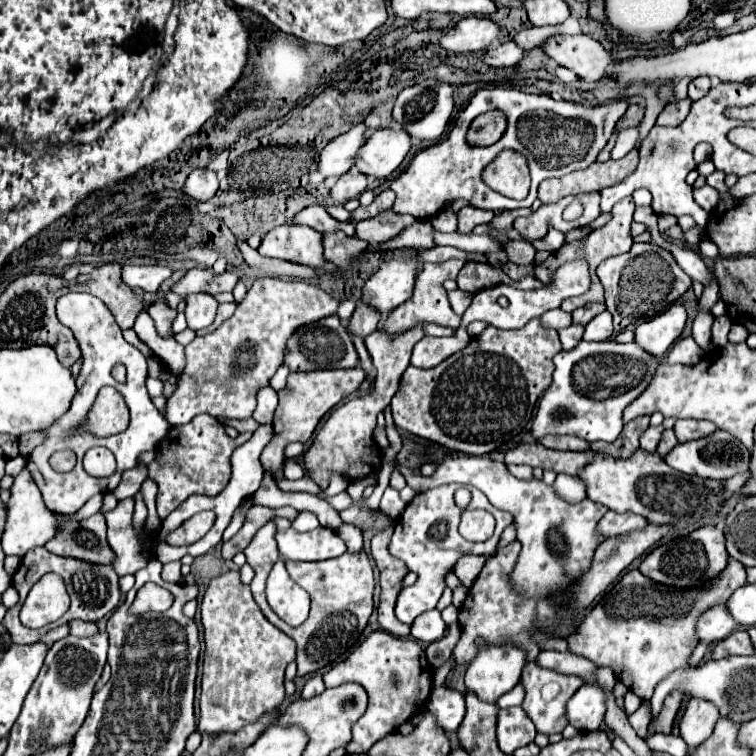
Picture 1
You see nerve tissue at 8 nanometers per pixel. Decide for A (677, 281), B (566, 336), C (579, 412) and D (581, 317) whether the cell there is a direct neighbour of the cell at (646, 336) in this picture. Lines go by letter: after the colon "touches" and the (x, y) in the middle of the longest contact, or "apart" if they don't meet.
A: touches (659, 314)
B: apart
C: touches (646, 350)
D: apart

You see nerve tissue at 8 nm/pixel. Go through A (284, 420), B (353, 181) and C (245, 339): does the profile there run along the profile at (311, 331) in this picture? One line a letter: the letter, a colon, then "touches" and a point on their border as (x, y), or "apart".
A: touches (325, 369)
B: apart
C: touches (300, 327)

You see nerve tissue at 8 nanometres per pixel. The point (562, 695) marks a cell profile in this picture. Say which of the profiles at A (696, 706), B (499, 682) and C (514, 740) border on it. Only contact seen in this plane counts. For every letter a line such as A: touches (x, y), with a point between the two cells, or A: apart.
A: apart
B: touches (521, 672)
C: touches (529, 718)

